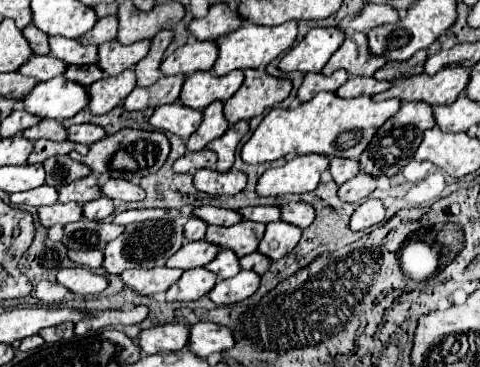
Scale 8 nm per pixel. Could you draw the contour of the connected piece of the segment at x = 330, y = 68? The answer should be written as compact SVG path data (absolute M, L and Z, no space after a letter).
M351 32L321 72L333 74L335 70L343 68L351 76L373 76L385 62L387 60L383 56L377 56L369 50L365 32Z

